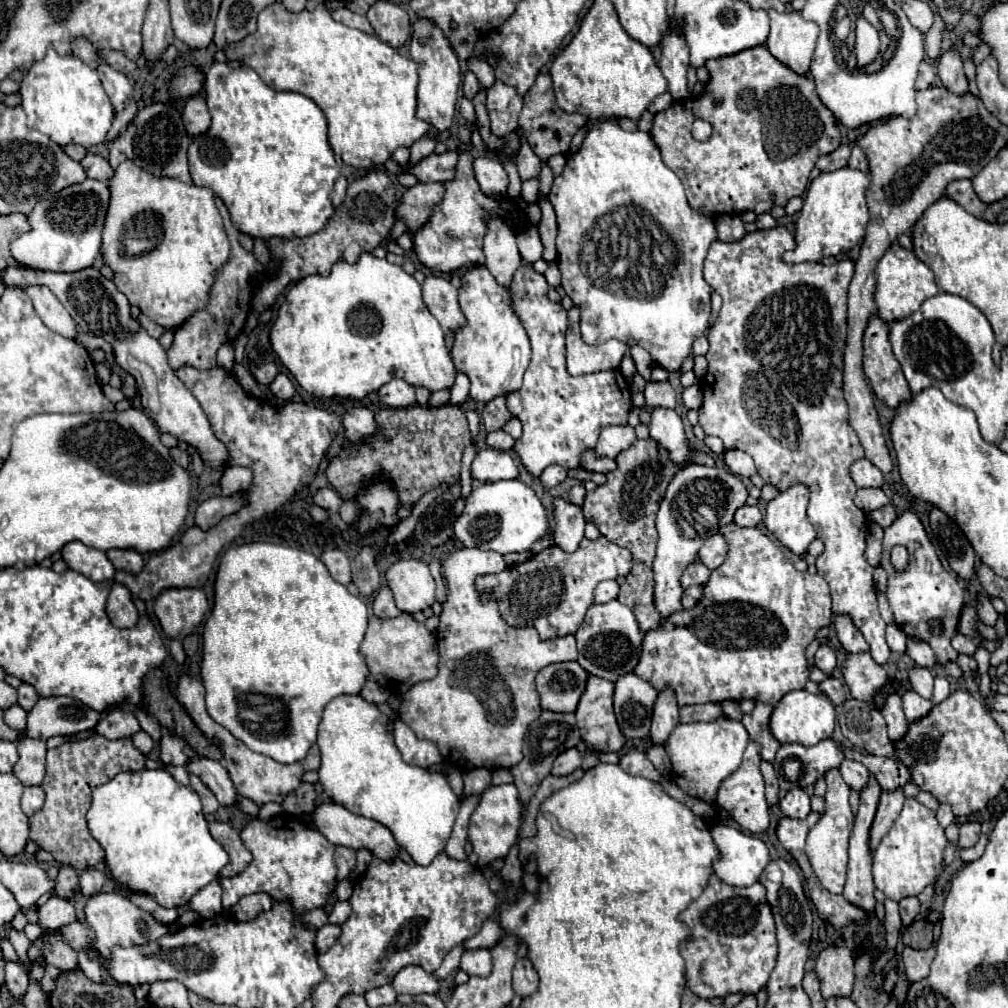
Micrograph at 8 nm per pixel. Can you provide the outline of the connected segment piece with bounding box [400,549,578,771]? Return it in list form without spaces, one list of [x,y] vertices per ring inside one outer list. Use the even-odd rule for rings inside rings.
[[[480,549],[454,551],[444,563],[448,599],[442,605],[438,639],[438,675],[408,689],[400,719],[418,739],[436,743],[444,761],[460,771],[484,767],[488,771],[514,767],[522,759],[524,731],[542,713],[534,685],[536,673],[550,665],[578,657],[574,635],[540,641],[534,627],[508,627],[494,601],[482,603],[474,581],[484,573],[500,573],[506,561],[500,553]]]

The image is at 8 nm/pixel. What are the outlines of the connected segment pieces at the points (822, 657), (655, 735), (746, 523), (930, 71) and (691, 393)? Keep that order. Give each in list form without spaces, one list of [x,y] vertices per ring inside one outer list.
[[[820,645],[820,649],[814,655],[814,661],[816,661],[816,667],[818,669],[822,669],[826,673],[832,673],[834,667],[836,667],[836,653],[828,645]]]
[[[668,689],[660,691],[656,705],[654,705],[654,715],[652,715],[652,729],[650,729],[652,743],[654,745],[666,745],[670,733],[680,723],[678,719],[680,719],[678,705],[676,705],[672,691],[668,691]]]
[[[742,505],[736,513],[734,513],[734,523],[740,527],[756,527],[762,521],[762,513],[758,507],[748,507]]]
[[[922,61],[920,71],[918,71],[918,79],[916,79],[916,89],[928,89],[934,85],[934,81],[936,81],[936,69],[932,67],[932,63]]]
[[[698,385],[686,387],[684,393],[682,393],[682,401],[684,401],[686,409],[698,409],[702,405],[702,391],[700,391],[700,387]]]

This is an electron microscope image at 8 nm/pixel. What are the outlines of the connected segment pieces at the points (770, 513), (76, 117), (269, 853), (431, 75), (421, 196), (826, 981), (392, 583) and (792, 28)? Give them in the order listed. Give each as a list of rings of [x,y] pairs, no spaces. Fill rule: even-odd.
[[[792,485],[780,491],[766,507],[766,529],[794,555],[804,555],[808,545],[816,539],[816,531],[806,517],[808,493],[806,485]]]
[[[52,47],[40,63],[34,63],[32,69],[24,75],[20,85],[22,107],[28,115],[28,127],[46,133],[54,143],[70,145],[78,143],[86,149],[96,147],[104,141],[114,111],[108,95],[98,79],[98,73],[84,65],[78,57],[60,57]]]
[[[280,813],[280,817],[272,817],[268,821],[282,823],[262,823],[262,819],[252,819],[242,831],[242,843],[252,843],[254,861],[236,877],[220,879],[224,895],[222,907],[234,907],[240,897],[252,893],[268,893],[274,901],[290,901],[294,913],[306,913],[316,907],[324,907],[330,891],[336,885],[336,863],[334,849],[320,831],[310,829],[300,817],[290,813]]]
[[[418,19],[414,23],[414,31],[410,39],[410,57],[418,65],[418,77],[420,77],[416,117],[430,123],[438,131],[446,131],[452,125],[456,99],[458,99],[458,87],[462,83],[458,57],[452,51],[452,45],[446,39],[446,35],[428,19]]]
[[[418,183],[404,193],[396,209],[396,217],[406,219],[408,229],[414,231],[416,227],[428,221],[434,205],[442,201],[442,195],[444,195],[442,183]]]
[[[846,943],[828,945],[820,951],[816,959],[816,973],[820,979],[820,989],[824,999],[832,995],[848,997],[852,993],[854,979],[854,959]]]
[[[400,559],[386,571],[388,587],[394,593],[396,605],[406,611],[424,611],[432,607],[436,583],[424,561]]]
[[[770,9],[768,15],[770,15],[770,35],[766,43],[768,51],[794,73],[808,75],[820,29],[816,27],[816,23],[804,21],[798,11],[778,13]]]

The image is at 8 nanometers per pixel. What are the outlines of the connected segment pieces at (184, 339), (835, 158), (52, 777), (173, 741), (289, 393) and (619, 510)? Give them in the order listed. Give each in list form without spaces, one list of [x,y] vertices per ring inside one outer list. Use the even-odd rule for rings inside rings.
[[[216,199],[216,207],[224,219],[224,229],[226,229],[226,235],[230,239],[230,257],[228,261],[216,271],[216,277],[214,277],[214,285],[210,289],[210,299],[206,303],[204,309],[200,309],[194,317],[190,317],[180,329],[176,329],[174,333],[174,343],[172,347],[168,349],[168,363],[172,369],[180,369],[184,365],[190,365],[190,367],[196,367],[196,369],[212,369],[216,367],[216,351],[220,345],[224,343],[232,343],[242,327],[244,327],[244,321],[246,321],[246,315],[250,311],[250,301],[252,301],[252,283],[250,283],[250,277],[254,273],[272,273],[276,271],[276,263],[270,261],[266,267],[260,265],[252,253],[244,251],[238,243],[238,231],[236,227],[232,225],[230,221],[230,215],[228,215],[228,209],[224,207],[224,203],[220,199]]]
[[[844,143],[836,151],[832,151],[828,155],[822,155],[816,161],[816,167],[821,172],[830,172],[847,166],[848,160],[850,159],[850,147],[852,147],[850,143]]]
[[[92,733],[86,739],[64,743],[60,747],[48,749],[46,757],[46,777],[42,789],[46,793],[44,807],[30,819],[30,839],[50,851],[60,865],[70,865],[78,871],[96,867],[104,861],[104,849],[90,835],[86,823],[86,811],[92,801],[92,791],[108,783],[114,775],[122,771],[140,771],[146,765],[146,757],[134,747],[132,739],[110,741],[100,733]]]
[[[164,731],[162,743],[160,743],[160,759],[162,765],[184,765],[188,761],[188,751],[184,739],[176,739],[176,735]]]
[[[280,373],[270,385],[270,391],[278,397],[278,399],[282,399],[282,401],[290,401],[292,397],[294,397],[294,385],[292,385],[292,381],[288,379],[288,375],[284,375],[284,373]]]
[[[638,439],[628,451],[622,451],[616,457],[616,463],[618,463],[618,469],[608,473],[608,483],[588,493],[582,509],[584,509],[584,517],[588,521],[594,521],[600,533],[608,541],[620,547],[628,547],[632,551],[634,565],[632,565],[632,571],[626,575],[624,585],[620,587],[620,603],[632,609],[642,631],[652,631],[660,625],[658,611],[652,603],[652,591],[654,591],[652,564],[658,541],[654,519],[656,519],[660,499],[672,475],[678,471],[678,467],[672,467],[668,453],[652,439],[646,439],[646,441]],[[660,487],[662,487],[662,495],[660,495]]]

